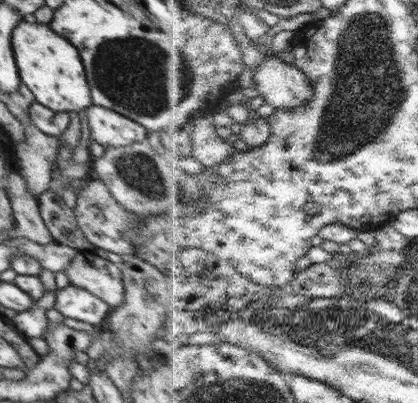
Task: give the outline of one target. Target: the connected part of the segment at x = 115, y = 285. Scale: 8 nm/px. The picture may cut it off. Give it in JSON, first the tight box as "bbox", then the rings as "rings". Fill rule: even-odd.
{"bbox":[63,252,125,307],"rings":[[[80,252],[63,271],[68,276],[70,285],[84,288],[106,304],[117,307],[124,300],[125,290],[120,269],[114,270],[110,266],[112,264],[97,268]]]}

